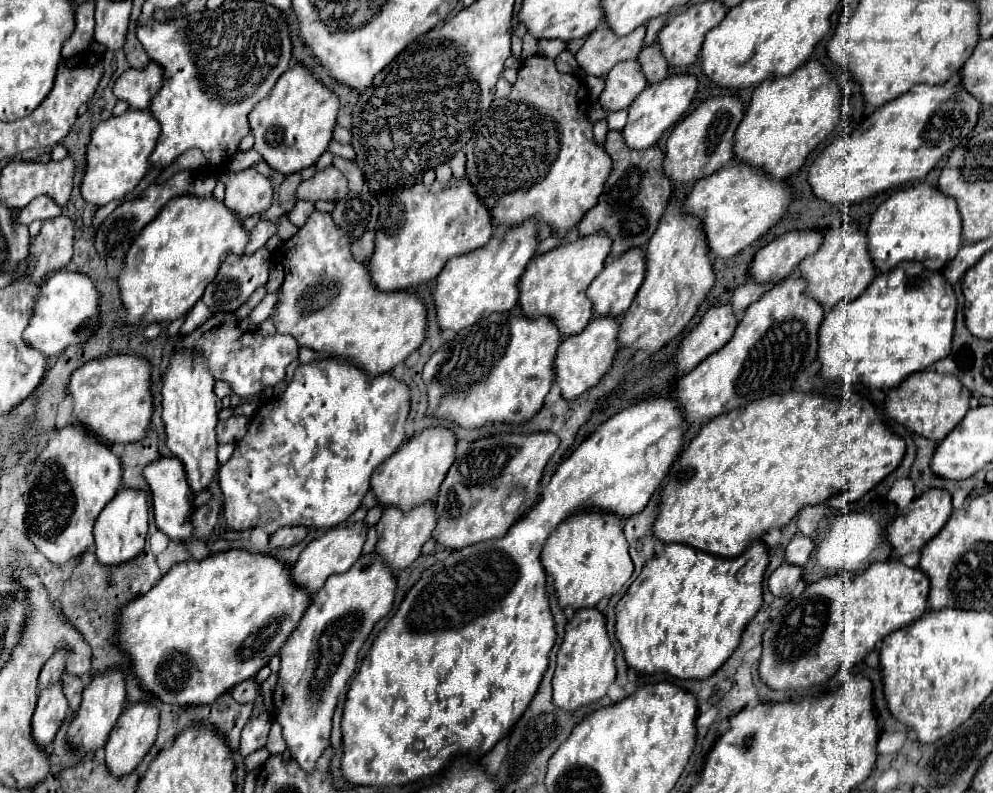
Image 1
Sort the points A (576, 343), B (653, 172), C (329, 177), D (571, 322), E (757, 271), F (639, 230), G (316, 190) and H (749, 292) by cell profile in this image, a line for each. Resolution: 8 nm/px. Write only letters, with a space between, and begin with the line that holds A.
A
B F
C G
D
E
H

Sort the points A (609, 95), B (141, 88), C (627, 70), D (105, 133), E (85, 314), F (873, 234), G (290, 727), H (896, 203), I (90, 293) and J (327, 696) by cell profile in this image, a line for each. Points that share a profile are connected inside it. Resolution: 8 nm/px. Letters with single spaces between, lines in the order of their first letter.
A C
B
D
E I
F H
G J

